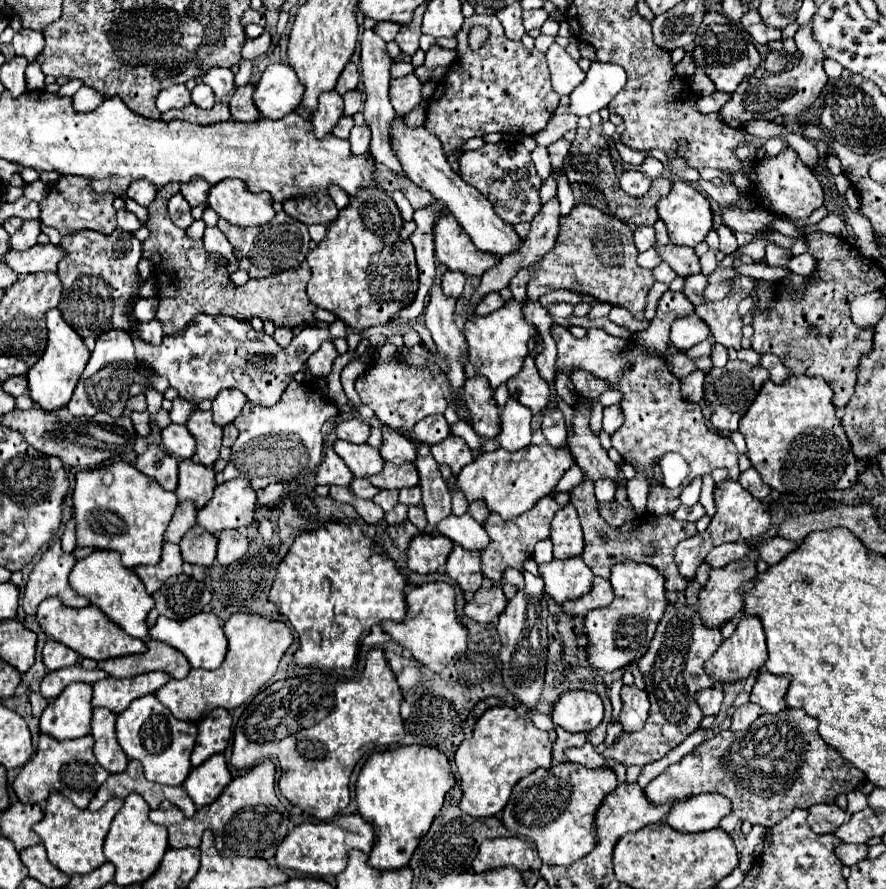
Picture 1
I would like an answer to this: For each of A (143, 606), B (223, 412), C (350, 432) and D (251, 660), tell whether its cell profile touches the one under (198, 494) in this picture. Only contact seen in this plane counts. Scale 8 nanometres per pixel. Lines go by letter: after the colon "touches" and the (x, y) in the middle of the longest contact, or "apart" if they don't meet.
A: apart
B: apart
C: apart
D: apart

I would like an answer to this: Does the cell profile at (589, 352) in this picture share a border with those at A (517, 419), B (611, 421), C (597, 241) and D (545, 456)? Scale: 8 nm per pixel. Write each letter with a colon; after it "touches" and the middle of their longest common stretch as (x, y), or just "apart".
A: apart
B: touches (623, 419)
C: touches (555, 344)
D: apart

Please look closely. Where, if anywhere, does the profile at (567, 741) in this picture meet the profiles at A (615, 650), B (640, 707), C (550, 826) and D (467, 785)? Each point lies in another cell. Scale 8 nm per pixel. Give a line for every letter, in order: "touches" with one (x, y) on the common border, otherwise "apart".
A: apart
B: apart
C: touches (560, 762)
D: touches (553, 745)

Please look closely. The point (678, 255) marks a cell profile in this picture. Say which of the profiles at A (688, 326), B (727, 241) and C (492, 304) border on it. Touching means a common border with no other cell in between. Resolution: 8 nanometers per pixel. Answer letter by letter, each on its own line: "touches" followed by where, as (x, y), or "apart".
A: apart
B: apart
C: apart

